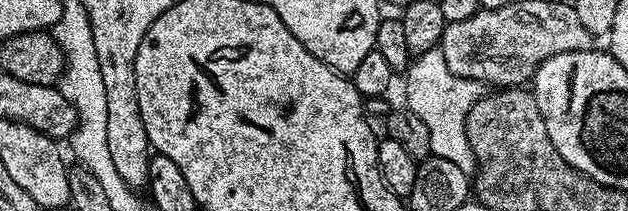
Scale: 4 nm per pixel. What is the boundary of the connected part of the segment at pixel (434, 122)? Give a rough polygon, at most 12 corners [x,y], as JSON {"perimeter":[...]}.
{"perimeter":[[440,49],[404,72],[405,106],[431,155],[473,176],[468,113],[483,84],[456,77]]}

